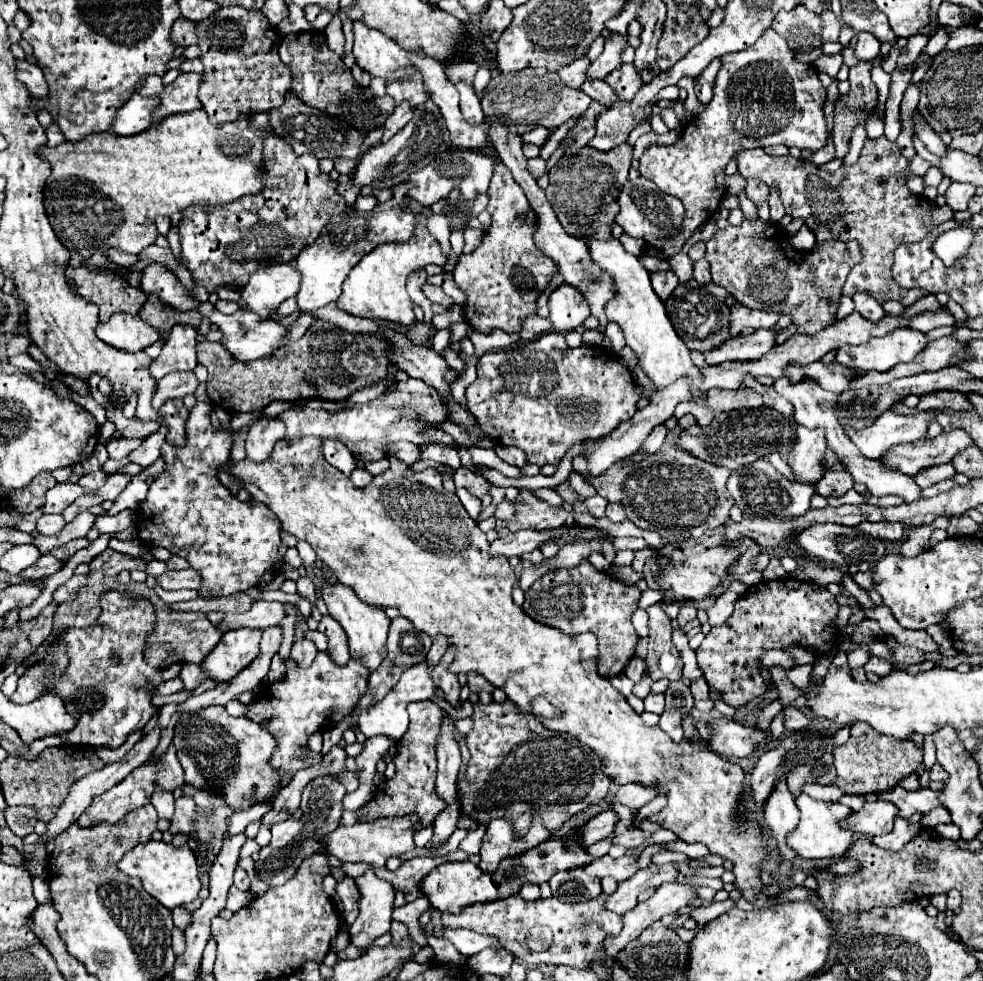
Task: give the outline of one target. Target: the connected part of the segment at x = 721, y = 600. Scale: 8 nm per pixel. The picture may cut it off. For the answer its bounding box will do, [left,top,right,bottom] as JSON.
[707,590,739,626]

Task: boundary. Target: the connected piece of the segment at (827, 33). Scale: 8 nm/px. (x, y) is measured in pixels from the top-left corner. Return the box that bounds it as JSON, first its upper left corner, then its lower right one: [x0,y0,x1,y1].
[820,11,842,43]

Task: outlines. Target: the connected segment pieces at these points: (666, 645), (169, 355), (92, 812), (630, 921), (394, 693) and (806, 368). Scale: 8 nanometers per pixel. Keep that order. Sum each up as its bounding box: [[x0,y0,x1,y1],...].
[[632,605,682,699],[150,325,196,379],[78,745,184,827],[604,883,696,959],[358,663,434,743],[784,363,858,393]]

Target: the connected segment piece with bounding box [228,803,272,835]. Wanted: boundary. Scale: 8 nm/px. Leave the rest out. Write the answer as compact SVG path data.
M264 803L264 805L254 805L254 807L248 807L248 809L240 811L240 813L234 813L234 815L230 817L230 831L228 831L228 835L242 833L250 821L260 819L260 817L266 815L270 809L272 809L272 803Z

